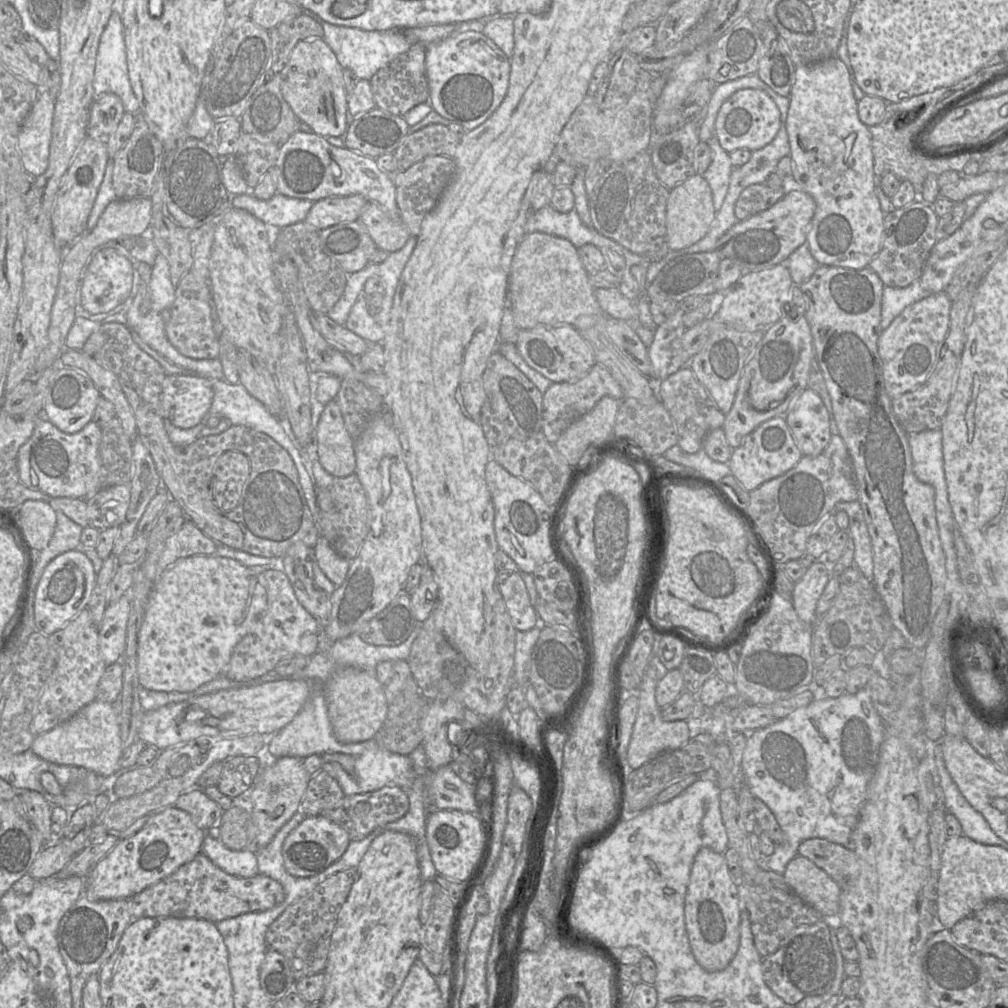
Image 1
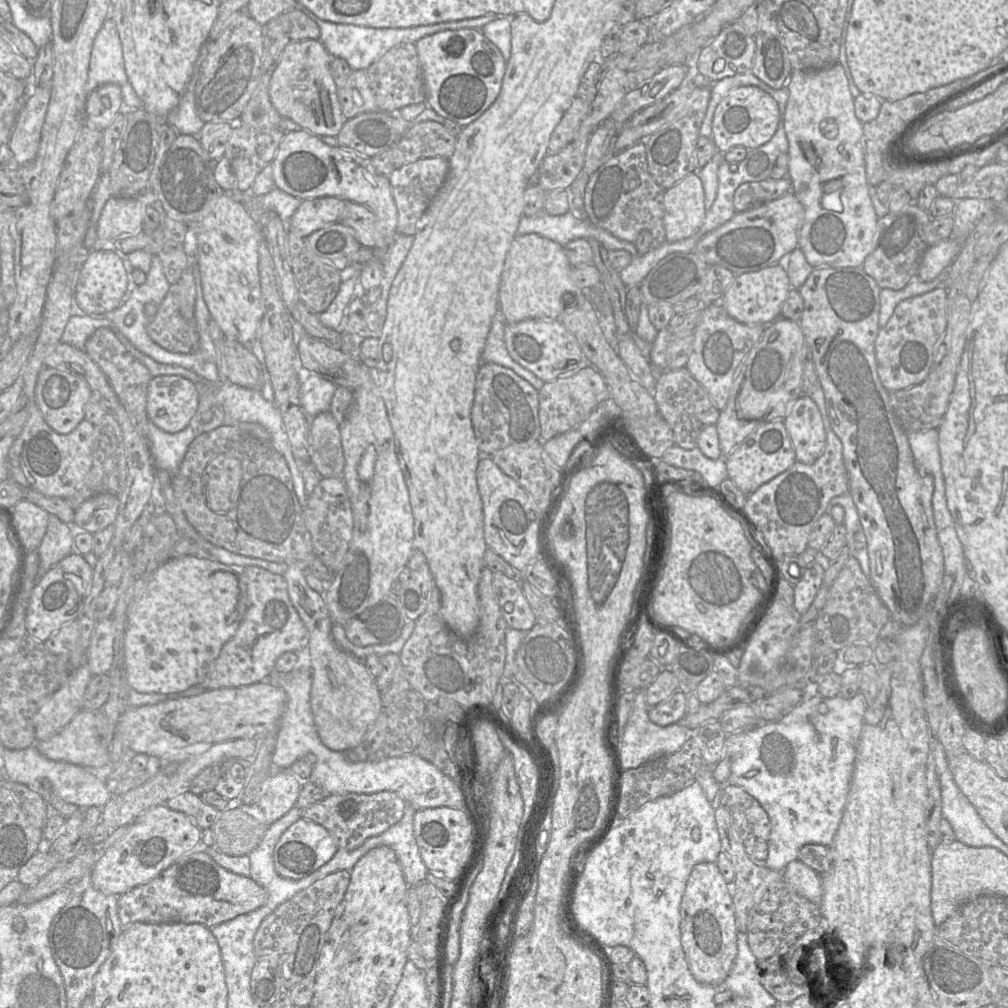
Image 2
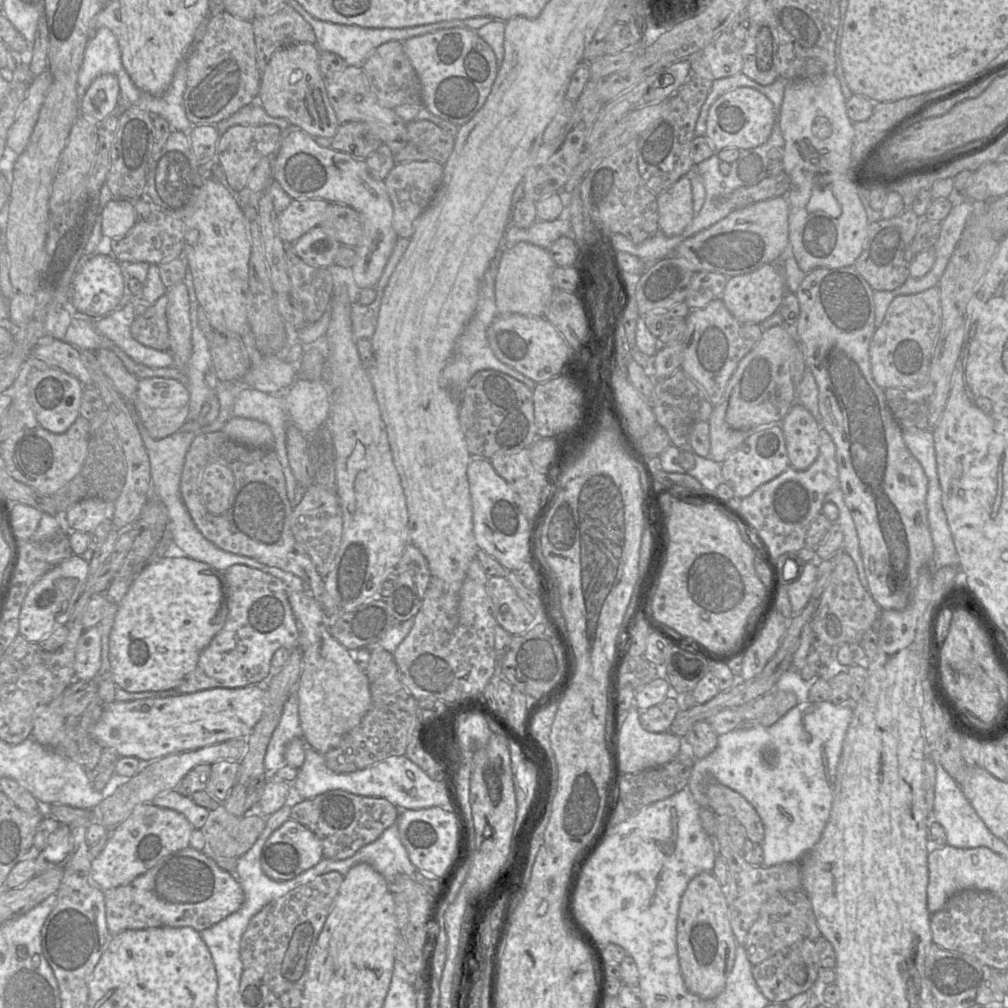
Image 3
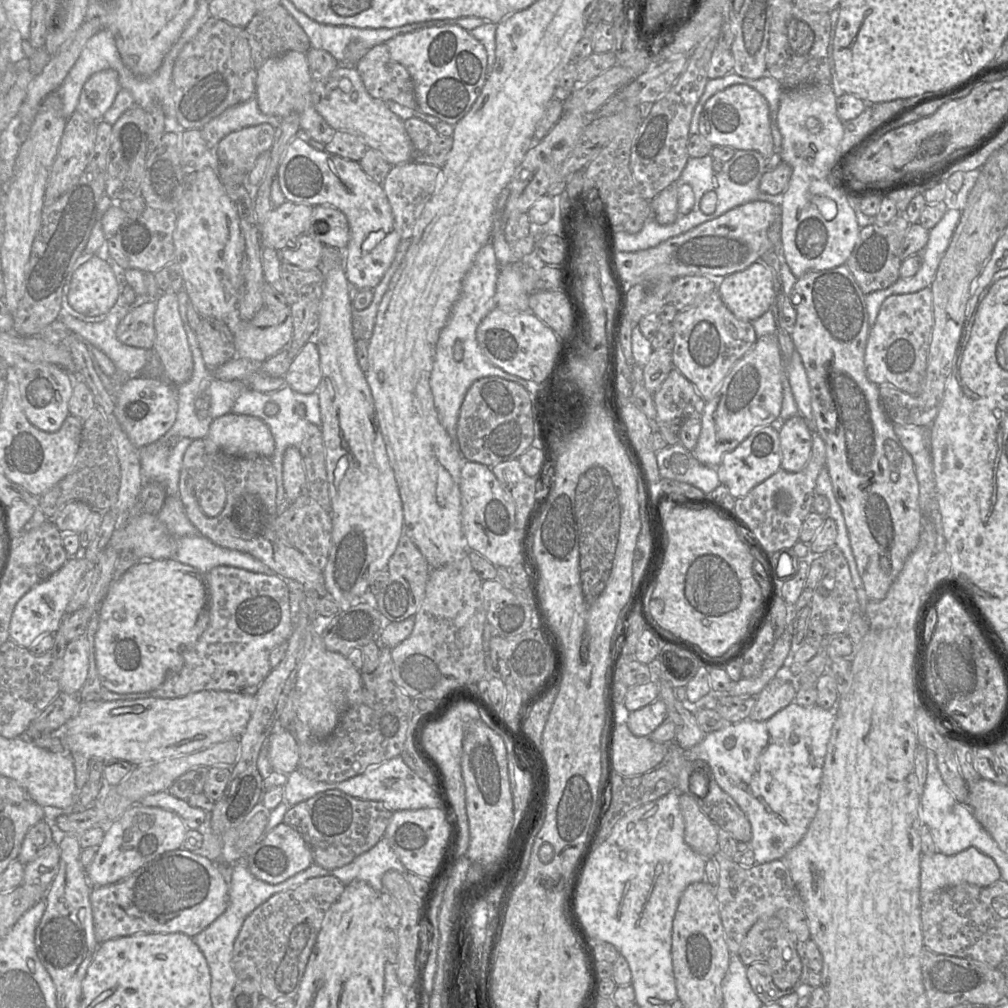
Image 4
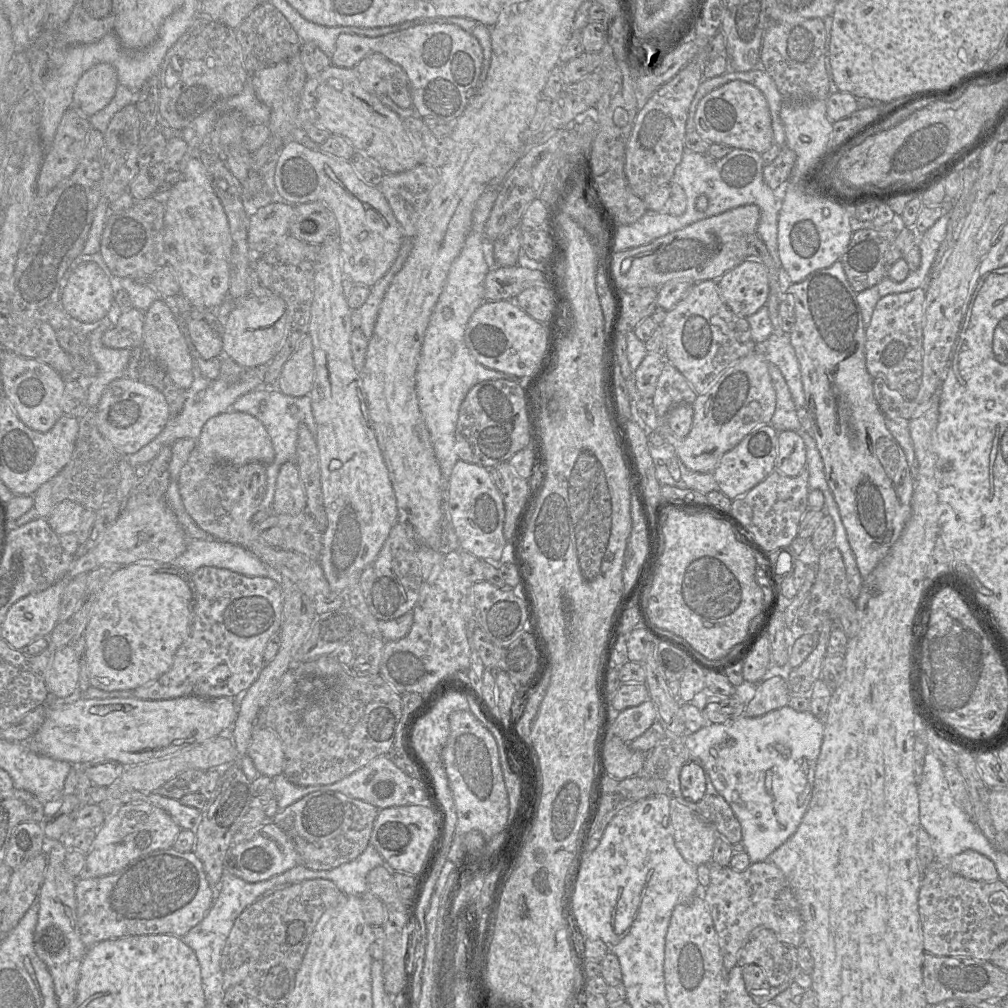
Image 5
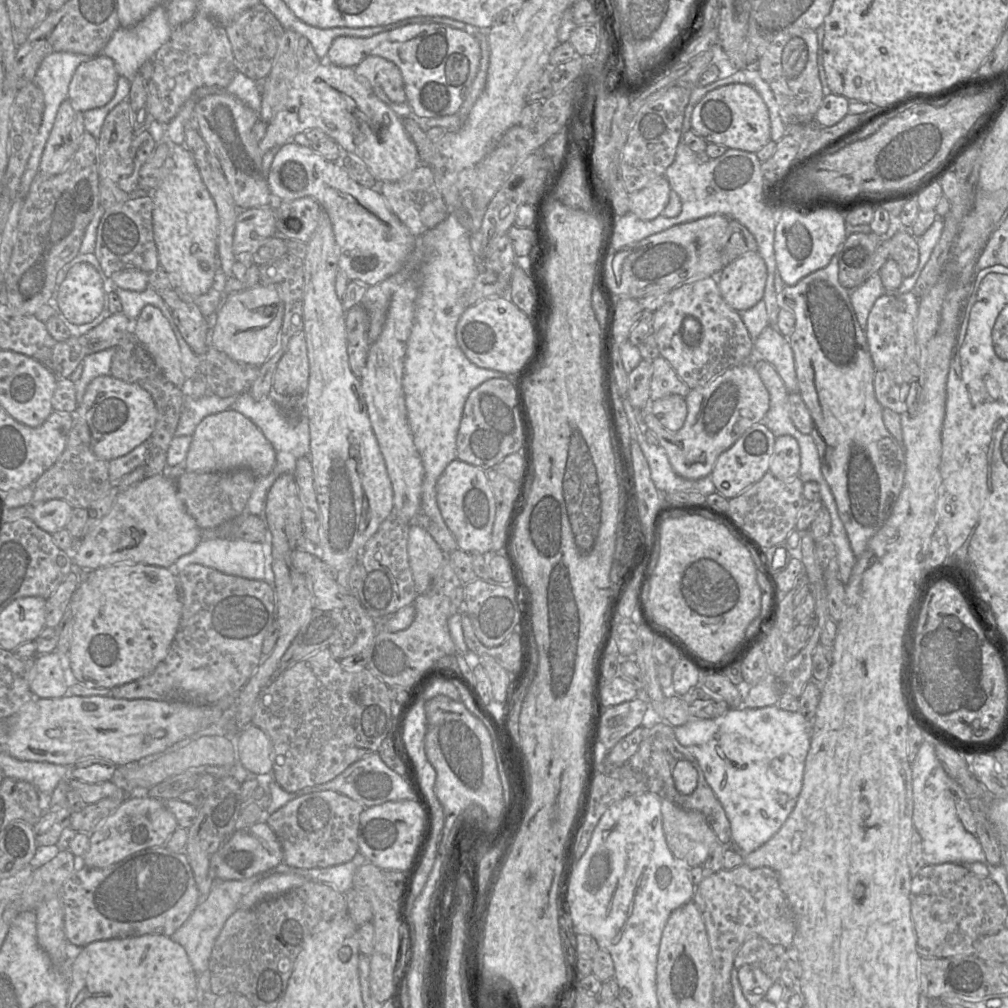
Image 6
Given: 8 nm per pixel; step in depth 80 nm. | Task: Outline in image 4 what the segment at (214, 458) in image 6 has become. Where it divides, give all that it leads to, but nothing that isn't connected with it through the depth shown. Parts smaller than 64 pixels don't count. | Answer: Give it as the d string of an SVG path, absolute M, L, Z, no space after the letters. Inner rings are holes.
M228 413L215 419L205 437L218 451L230 456L271 458L275 443L268 426L259 418Z

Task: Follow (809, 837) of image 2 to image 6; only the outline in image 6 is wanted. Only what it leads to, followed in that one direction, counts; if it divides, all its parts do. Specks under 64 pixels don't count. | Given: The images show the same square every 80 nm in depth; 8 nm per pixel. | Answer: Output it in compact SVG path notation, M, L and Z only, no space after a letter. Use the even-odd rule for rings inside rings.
M777 705L761 708L747 708L742 706L738 708L730 708L723 715L716 718L691 719L687 723L675 727L674 733L678 742L686 747L697 759L706 781L720 801L730 822L732 844L739 848L738 852L741 854L748 854L766 843L780 829L797 803L803 785L805 761L811 745L811 722L799 711L786 711L777 707Z

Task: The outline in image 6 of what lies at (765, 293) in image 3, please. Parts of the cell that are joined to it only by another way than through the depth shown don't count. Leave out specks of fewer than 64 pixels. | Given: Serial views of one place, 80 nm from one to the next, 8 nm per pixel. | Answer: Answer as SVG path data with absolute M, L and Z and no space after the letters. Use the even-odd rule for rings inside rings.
M746 252L725 265L717 283L727 304L735 311L750 309L763 299L767 267L758 252Z

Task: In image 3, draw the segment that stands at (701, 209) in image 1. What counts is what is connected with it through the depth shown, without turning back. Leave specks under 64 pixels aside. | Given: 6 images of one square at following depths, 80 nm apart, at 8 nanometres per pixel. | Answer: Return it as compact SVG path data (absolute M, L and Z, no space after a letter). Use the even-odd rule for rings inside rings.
M683 176L662 192L657 205L659 230L668 237L681 234L694 217L690 178Z

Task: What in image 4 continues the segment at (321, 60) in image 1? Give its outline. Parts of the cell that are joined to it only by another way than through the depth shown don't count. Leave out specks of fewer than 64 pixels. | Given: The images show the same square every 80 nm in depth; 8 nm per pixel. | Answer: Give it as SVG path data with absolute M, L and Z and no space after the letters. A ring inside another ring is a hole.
M289 51L268 59L257 69L255 98L262 113L284 118L292 112L300 117L300 129L309 138L327 144L336 132L317 113L312 103L312 82L304 52Z

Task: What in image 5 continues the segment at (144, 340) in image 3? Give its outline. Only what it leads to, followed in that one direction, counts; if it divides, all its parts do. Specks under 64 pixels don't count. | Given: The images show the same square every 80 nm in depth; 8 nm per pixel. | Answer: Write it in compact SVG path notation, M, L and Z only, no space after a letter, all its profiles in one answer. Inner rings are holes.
M132 307L121 312L117 322L102 337L104 346L115 349L140 347L143 345L145 312Z

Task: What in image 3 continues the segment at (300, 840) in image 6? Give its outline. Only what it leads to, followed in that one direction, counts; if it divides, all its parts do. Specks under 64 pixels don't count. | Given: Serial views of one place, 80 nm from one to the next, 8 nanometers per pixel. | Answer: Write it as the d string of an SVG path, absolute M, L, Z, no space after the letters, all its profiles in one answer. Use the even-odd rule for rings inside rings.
M332 790L294 806L290 819L315 834L321 842L324 858L345 860L364 846L376 841L386 829L396 823L399 814L400 810L384 798Z

